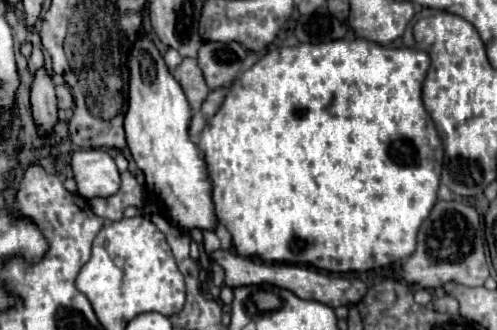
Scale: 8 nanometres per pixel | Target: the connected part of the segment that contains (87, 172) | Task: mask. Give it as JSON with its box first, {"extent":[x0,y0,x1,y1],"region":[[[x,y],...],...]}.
{"extent":[72,150,120,198],"region":[[[78,150],[72,154],[74,180],[78,194],[84,198],[112,196],[120,188],[120,174],[106,150]]]}

